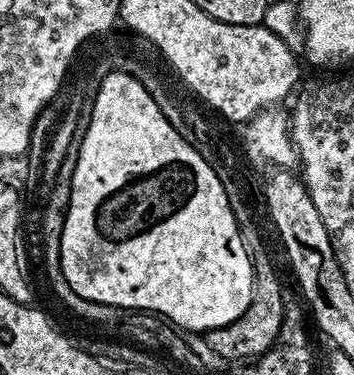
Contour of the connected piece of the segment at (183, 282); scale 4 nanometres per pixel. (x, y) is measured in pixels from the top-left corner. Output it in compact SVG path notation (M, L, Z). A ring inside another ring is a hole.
M108 73L96 95L91 124L77 147L79 159L60 241L60 261L68 285L88 301L120 308L158 307L190 327L220 329L240 318L252 301L254 270L224 185L212 166L164 117L136 76Z

